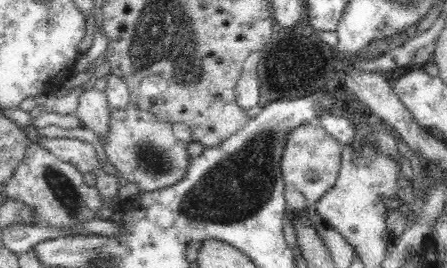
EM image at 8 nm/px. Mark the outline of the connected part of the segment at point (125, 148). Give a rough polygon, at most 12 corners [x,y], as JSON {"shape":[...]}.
{"shape":[[110,107],[99,139],[140,192],[178,183],[192,156],[152,112]]}

